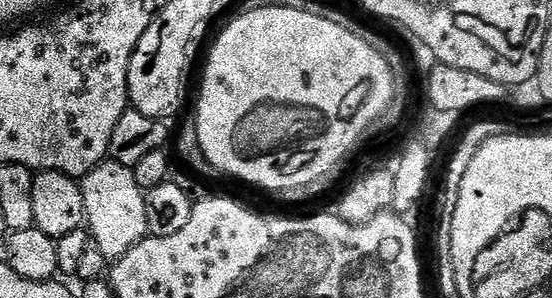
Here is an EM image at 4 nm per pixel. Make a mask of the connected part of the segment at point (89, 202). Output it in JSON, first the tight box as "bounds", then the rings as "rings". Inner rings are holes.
{"bounds":[82,161,148,261],"rings":[[[104,161],[82,176],[85,220],[90,238],[108,261],[121,258],[133,245],[148,238],[145,225],[145,192],[137,185],[135,172],[114,161]]]}

